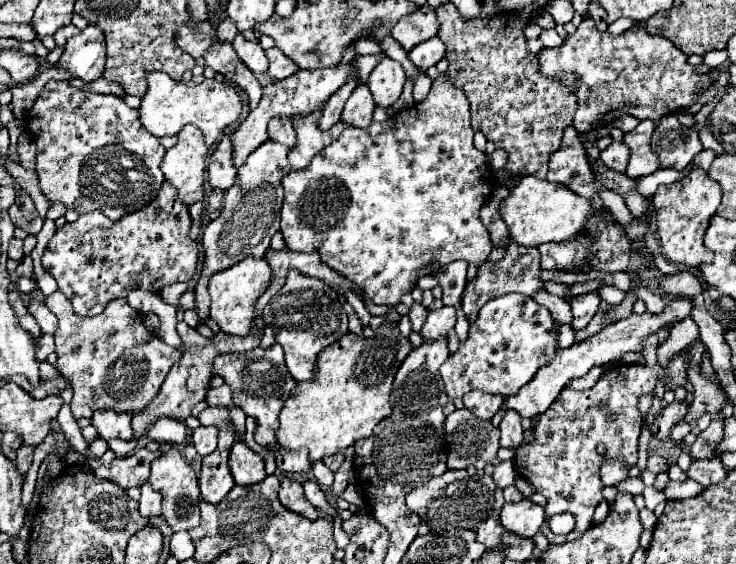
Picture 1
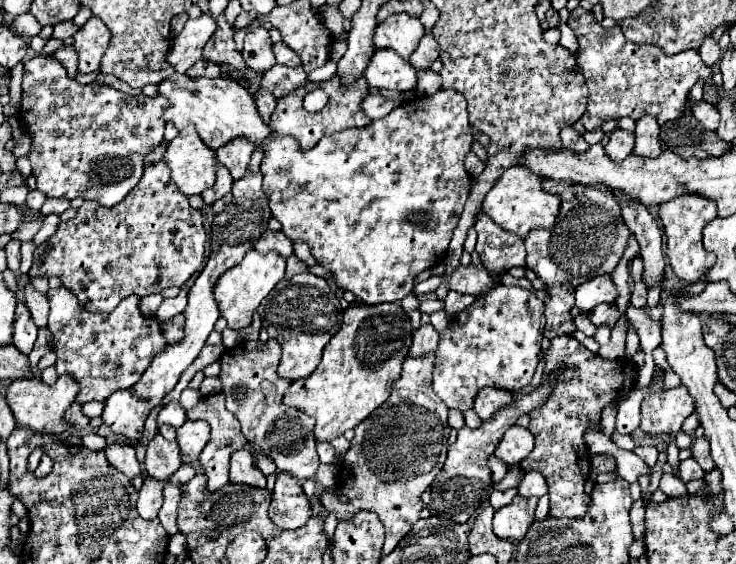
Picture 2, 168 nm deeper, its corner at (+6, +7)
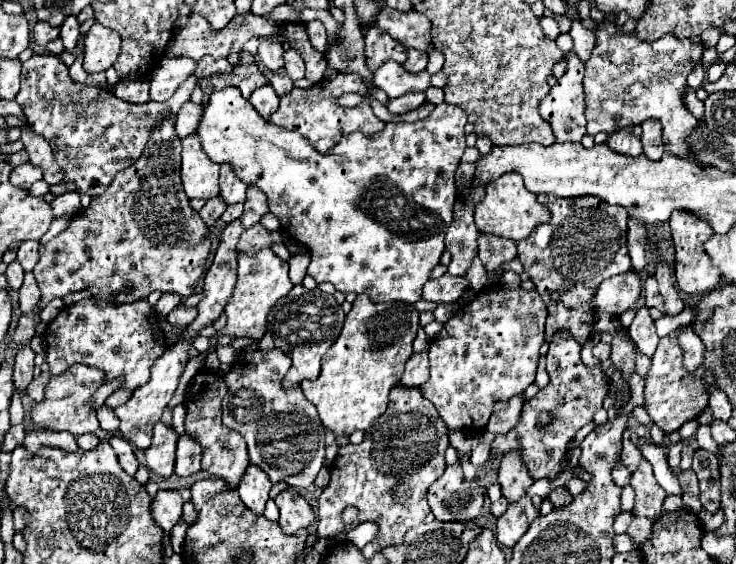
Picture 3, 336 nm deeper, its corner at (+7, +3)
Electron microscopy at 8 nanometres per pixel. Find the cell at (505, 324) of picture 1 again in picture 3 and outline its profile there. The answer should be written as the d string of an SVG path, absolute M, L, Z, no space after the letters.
M494 286L476 298L466 308L458 310L442 328L442 332L430 342L430 378L420 386L422 394L434 404L440 418L446 422L448 430L468 430L472 434L484 432L492 408L498 400L510 400L522 394L536 376L536 366L540 358L540 346L544 344L544 322L546 304L536 290L508 290L504 286Z

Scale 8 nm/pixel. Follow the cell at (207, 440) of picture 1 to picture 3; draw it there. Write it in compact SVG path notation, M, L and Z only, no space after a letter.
M188 434L182 436L178 440L178 452L176 452L176 474L192 476L200 472L200 458L202 458L202 446Z

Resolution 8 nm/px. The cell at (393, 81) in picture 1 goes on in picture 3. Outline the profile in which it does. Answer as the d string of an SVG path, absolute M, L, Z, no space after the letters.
M390 60L376 70L374 84L392 100L408 92L426 92L430 88L430 74L426 70L420 74L410 74L402 68L402 64Z

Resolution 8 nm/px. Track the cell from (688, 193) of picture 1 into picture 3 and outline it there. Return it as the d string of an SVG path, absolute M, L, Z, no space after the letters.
M674 212L670 218L670 230L672 230L672 238L674 238L674 246L676 246L676 264L674 264L674 276L678 282L678 288L690 296L694 294L704 294L712 288L716 288L720 284L720 272L718 268L712 264L710 256L704 250L704 242L710 240L710 236L714 234L714 230L710 228L708 222L700 220L698 216L690 214L690 212Z

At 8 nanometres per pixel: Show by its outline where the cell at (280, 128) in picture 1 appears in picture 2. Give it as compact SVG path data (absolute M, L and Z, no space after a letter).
M255 92L255 104L257 104L257 110L259 110L263 122L269 124L271 114L273 114L275 104L277 104L277 98L273 94L269 94L269 92Z

